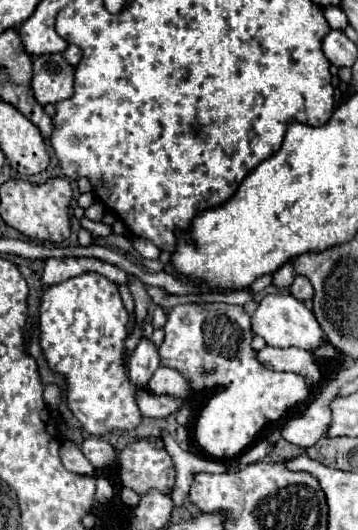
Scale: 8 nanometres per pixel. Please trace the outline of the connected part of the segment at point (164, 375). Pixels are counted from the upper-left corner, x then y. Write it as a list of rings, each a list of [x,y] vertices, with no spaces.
[[[160,367],[146,385],[146,389],[152,391],[154,395],[178,395],[184,399],[192,395],[192,389],[190,385],[186,385],[186,379],[176,369],[170,367]]]

